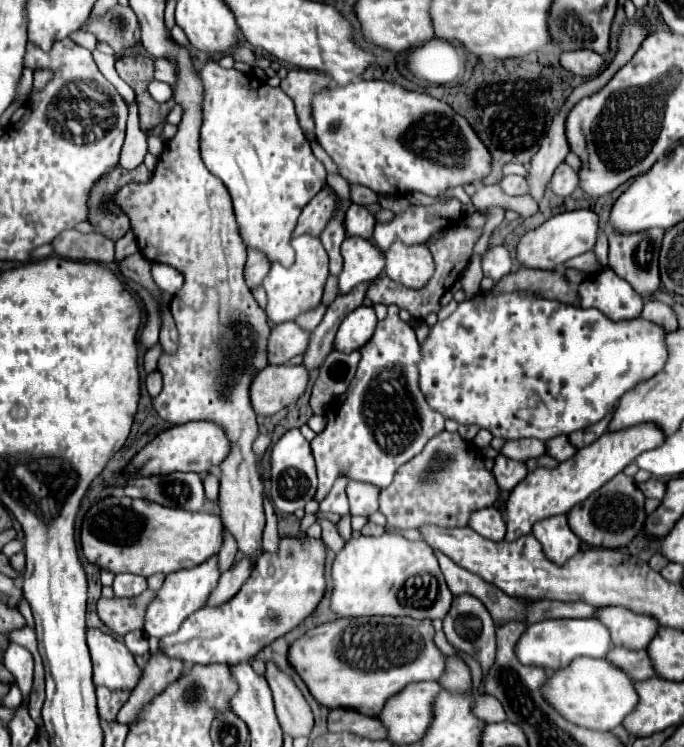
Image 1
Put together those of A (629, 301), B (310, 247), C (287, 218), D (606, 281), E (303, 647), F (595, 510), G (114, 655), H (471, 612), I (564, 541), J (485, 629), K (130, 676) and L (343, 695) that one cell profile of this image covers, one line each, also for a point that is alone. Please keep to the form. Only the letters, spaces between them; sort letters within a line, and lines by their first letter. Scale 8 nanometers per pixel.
A D
B
C
E L
F
G K
H J
I

